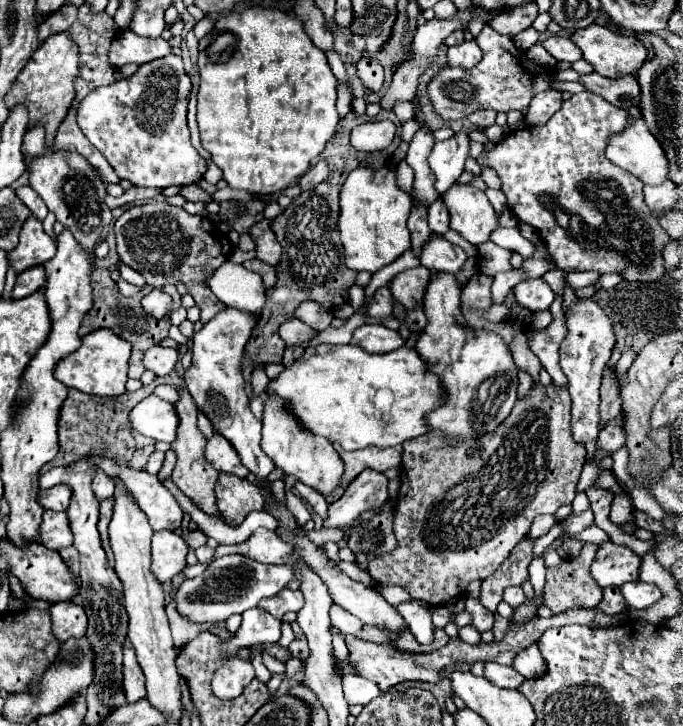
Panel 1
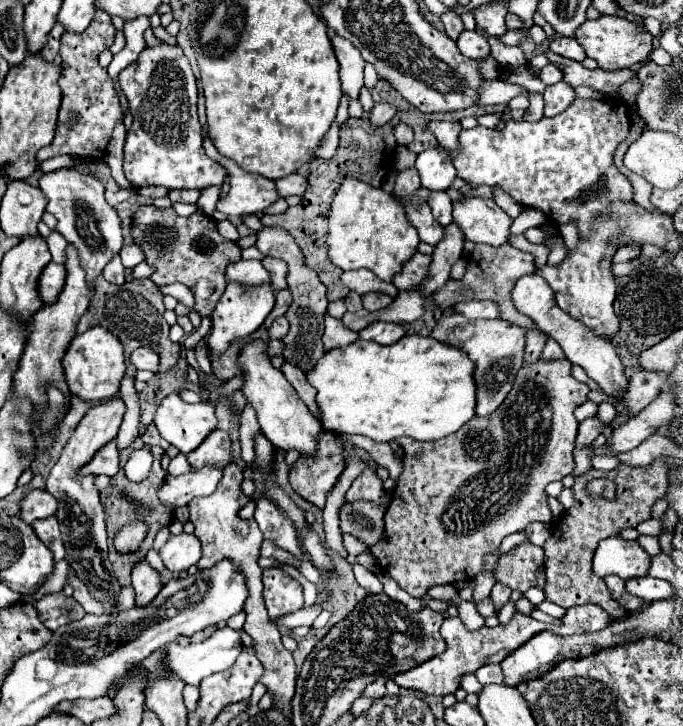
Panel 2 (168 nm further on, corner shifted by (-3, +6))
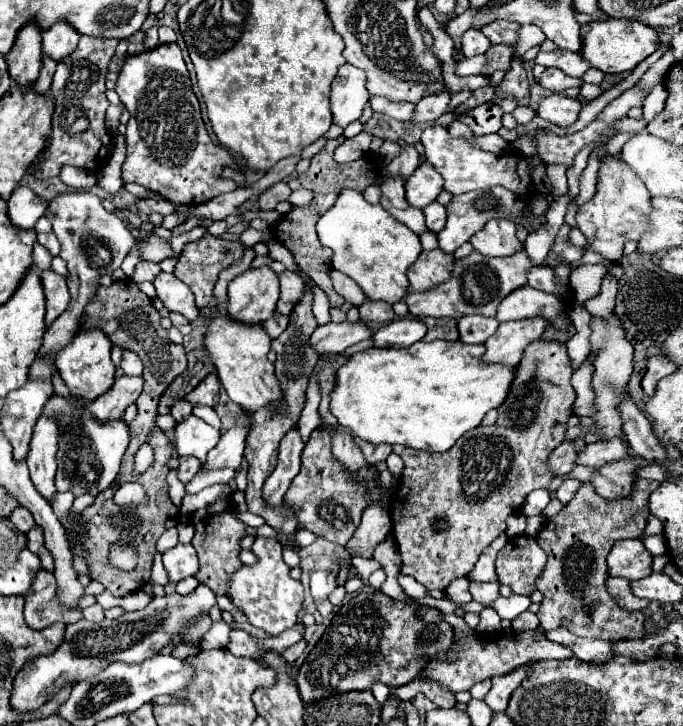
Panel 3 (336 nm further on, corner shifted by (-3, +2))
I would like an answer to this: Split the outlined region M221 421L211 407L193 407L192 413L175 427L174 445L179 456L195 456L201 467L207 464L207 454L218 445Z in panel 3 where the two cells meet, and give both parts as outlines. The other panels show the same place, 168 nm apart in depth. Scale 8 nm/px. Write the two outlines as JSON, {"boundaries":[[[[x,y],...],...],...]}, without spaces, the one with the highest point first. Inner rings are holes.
{"boundaries":[[[[205,406],[193,407],[191,414],[194,414],[197,418],[201,418],[204,422],[206,422],[206,424],[209,424],[215,430],[221,431],[220,418],[213,408]]],[[[190,414],[175,427],[174,445],[179,456],[195,456],[201,467],[207,464],[207,454],[220,441],[221,431],[215,430],[201,418]]]]}

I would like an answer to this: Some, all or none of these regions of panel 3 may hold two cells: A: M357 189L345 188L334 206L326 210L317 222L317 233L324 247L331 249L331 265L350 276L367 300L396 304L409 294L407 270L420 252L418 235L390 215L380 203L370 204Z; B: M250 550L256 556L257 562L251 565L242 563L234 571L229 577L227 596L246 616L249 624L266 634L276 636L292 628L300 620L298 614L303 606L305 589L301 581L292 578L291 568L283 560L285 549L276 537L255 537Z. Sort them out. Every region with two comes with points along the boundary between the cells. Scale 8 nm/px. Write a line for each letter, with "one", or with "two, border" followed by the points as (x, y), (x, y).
A: one
B: one

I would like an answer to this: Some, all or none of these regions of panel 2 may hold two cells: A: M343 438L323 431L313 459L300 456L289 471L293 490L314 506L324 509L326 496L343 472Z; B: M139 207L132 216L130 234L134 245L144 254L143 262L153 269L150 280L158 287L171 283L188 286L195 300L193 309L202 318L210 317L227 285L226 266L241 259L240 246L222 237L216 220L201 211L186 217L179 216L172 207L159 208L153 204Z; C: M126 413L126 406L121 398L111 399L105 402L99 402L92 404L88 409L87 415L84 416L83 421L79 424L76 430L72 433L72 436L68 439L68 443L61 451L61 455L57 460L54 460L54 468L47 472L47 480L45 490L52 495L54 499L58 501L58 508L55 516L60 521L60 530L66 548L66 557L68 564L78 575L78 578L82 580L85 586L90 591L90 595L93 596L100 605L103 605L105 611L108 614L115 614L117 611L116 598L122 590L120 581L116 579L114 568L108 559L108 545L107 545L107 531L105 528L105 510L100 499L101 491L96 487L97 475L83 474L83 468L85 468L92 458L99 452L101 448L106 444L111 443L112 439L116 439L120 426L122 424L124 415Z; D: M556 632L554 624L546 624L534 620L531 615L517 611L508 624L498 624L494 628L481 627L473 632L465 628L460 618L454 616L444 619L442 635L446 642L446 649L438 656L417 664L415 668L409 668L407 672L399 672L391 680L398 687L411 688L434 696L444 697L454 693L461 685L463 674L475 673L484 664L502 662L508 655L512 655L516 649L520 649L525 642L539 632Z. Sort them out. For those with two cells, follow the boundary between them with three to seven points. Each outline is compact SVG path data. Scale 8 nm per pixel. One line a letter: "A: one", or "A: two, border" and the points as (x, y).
A: one
B: one
C: one
D: one

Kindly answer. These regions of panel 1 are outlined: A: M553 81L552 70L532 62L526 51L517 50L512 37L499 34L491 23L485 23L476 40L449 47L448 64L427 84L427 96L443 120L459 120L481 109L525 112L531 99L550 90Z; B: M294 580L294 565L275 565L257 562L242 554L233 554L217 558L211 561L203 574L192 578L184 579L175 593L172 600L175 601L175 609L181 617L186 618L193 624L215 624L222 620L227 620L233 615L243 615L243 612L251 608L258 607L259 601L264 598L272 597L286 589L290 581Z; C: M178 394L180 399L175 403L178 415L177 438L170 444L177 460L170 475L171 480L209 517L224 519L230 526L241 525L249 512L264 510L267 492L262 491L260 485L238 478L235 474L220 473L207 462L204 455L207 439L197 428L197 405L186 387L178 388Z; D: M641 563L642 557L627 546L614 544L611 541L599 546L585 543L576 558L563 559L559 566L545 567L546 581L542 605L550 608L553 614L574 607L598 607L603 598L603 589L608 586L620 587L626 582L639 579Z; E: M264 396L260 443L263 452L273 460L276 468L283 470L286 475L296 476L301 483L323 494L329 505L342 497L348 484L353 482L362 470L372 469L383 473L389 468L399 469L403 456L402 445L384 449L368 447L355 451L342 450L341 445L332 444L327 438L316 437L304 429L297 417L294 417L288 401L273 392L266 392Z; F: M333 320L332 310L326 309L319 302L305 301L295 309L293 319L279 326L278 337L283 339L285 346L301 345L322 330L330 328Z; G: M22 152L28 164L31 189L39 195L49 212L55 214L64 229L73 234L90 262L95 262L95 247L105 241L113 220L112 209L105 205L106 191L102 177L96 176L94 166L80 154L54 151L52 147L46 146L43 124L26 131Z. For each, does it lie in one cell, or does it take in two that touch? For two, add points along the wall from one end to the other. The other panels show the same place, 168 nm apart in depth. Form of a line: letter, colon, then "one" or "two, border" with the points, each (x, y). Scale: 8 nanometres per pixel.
A: two, border (476, 40), (482, 52), (482, 57), (476, 64), (471, 66), (448, 64)
B: one
C: two, border (219, 472), (213, 493), (216, 497), (216, 506), (222, 518)
D: two, border (599, 546), (592, 557), (589, 573), (590, 577), (602, 589)
E: two, border (334, 444), (333, 447), (340, 458), (343, 469), (339, 486), (325, 497)
F: two, border (294, 317), (304, 321), (317, 332)
G: one

